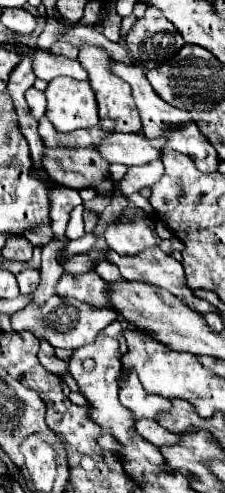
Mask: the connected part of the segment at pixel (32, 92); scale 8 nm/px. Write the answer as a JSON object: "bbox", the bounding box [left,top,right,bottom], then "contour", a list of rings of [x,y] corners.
{"bbox":[26,87,46,119],"contour":[[[30,87],[26,91],[26,101],[28,101],[32,117],[40,119],[44,115],[44,111],[46,111],[46,97],[44,97],[44,93],[38,91],[38,89],[34,89],[34,87]]]}

